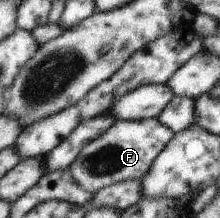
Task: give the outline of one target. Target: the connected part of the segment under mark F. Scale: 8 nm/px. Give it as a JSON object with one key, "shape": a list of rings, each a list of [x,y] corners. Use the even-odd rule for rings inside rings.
{"shape":[[[157,118],[117,120],[97,139],[89,141],[69,167],[69,175],[83,191],[94,194],[101,188],[127,179],[140,179],[175,134]]]}

